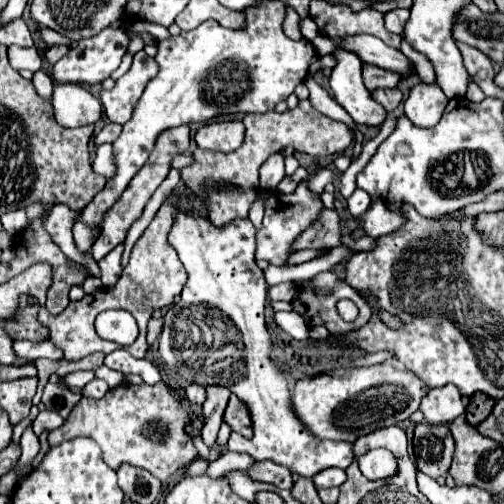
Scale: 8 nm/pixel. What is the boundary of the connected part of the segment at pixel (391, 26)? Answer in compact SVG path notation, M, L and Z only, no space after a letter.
M407 8L389 10L389 12L385 12L385 28L387 28L389 32L401 34L401 30L403 30L407 18L409 18L409 10L407 10Z

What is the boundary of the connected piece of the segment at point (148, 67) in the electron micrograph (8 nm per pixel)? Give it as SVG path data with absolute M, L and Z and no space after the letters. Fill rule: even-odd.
M143 50L137 52L129 72L115 82L115 88L101 90L99 94L99 100L107 110L105 112L107 118L121 125L127 123L133 116L135 104L139 102L145 86L149 84L151 78L157 76L157 72L159 64L155 62L155 58L149 58Z

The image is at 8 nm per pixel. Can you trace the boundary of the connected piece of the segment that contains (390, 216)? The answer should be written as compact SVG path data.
M377 200L371 204L371 208L361 218L353 218L349 222L351 232L357 228L357 220L363 220L363 228L365 228L367 236L371 236L371 238L391 234L391 232L399 230L405 224L403 214L399 214L395 210L389 210L385 202L377 202Z

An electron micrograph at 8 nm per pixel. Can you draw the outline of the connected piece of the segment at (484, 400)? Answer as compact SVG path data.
M477 392L471 396L469 400L469 406L467 406L467 422L471 426L479 426L491 412L493 412L493 406L495 406L495 400L489 398L487 394L483 392Z

